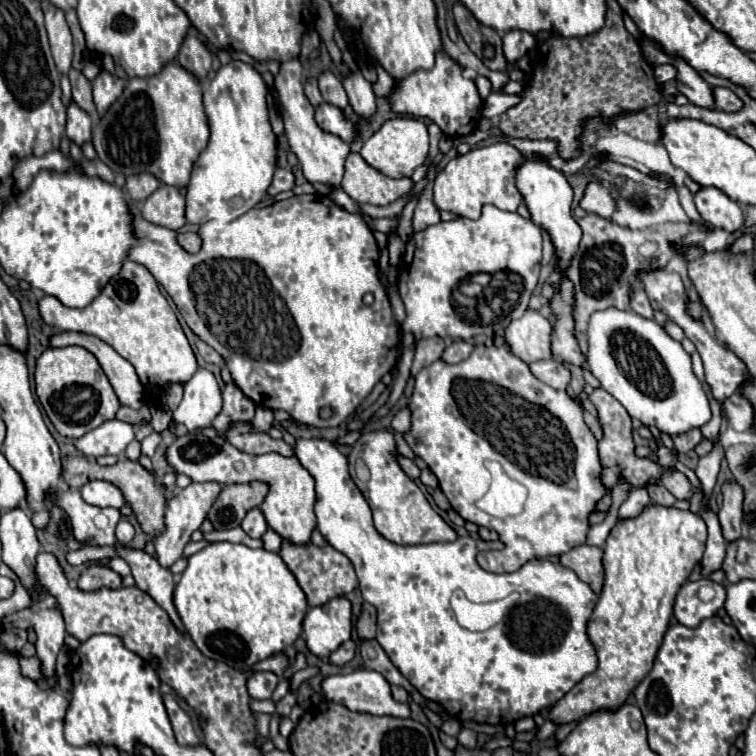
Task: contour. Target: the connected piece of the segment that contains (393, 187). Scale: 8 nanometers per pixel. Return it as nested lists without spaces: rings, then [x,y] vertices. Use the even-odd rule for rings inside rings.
[[[348,154],[346,158],[346,172],[342,180],[344,192],[356,200],[374,206],[386,206],[396,202],[398,198],[412,192],[414,180],[412,178],[388,178],[368,166],[360,154]]]

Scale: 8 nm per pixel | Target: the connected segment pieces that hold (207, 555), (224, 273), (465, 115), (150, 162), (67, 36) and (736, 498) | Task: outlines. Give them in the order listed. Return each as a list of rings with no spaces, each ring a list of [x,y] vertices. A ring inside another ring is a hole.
[[[232,542],[208,544],[204,550],[188,558],[188,566],[174,588],[174,606],[196,648],[206,658],[224,662],[236,670],[246,670],[256,662],[294,644],[302,632],[302,620],[308,612],[302,588],[278,554],[266,552],[264,548],[254,550]]]
[[[304,194],[304,196],[292,196],[288,200],[282,202],[274,202],[270,206],[264,208],[252,208],[248,210],[244,216],[238,216],[232,222],[206,222],[200,226],[200,238],[202,238],[202,248],[198,254],[188,254],[178,242],[176,242],[176,232],[162,228],[162,226],[154,226],[150,222],[146,222],[138,208],[132,204],[132,212],[136,214],[134,220],[134,230],[138,236],[138,244],[130,248],[130,260],[138,262],[142,266],[146,266],[152,276],[158,280],[158,284],[164,286],[164,290],[168,292],[168,296],[174,300],[174,304],[178,306],[182,318],[186,320],[186,324],[190,326],[190,330],[204,340],[208,346],[212,346],[224,360],[226,366],[234,378],[234,384],[256,404],[256,406],[264,406],[270,410],[284,410],[288,412],[294,420],[306,424],[306,426],[316,426],[316,428],[326,428],[326,426],[338,426],[340,422],[344,422],[350,414],[356,412],[356,408],[362,404],[362,400],[370,394],[370,390],[374,388],[374,384],[386,374],[390,372],[400,356],[400,332],[398,326],[392,318],[392,308],[390,308],[390,300],[388,300],[388,290],[380,280],[380,250],[378,244],[374,240],[372,230],[368,228],[368,224],[364,222],[364,218],[360,214],[352,214],[346,212],[344,208],[340,208],[334,200],[330,200],[328,196],[322,194]],[[372,292],[374,294],[374,304],[366,306],[362,302],[364,294]],[[322,406],[330,406],[334,410],[334,416],[328,420],[320,418],[320,408]]]
[[[444,50],[436,54],[436,66],[432,70],[416,70],[406,78],[398,80],[388,94],[388,104],[392,112],[400,116],[414,116],[414,118],[428,118],[440,126],[440,130],[450,136],[466,136],[478,128],[480,112],[482,112],[482,98],[474,80],[464,78],[462,66],[450,58]]]
[[[168,62],[152,78],[130,78],[124,94],[96,122],[92,142],[112,172],[154,174],[164,184],[186,186],[198,154],[210,136],[200,80],[178,62]]]
[[[48,2],[44,16],[46,16],[46,32],[50,38],[50,48],[52,48],[56,68],[62,74],[68,74],[70,64],[72,64],[72,34],[64,18],[64,10]]]
[[[734,482],[724,484],[722,488],[724,494],[724,504],[718,510],[718,520],[722,526],[722,534],[726,542],[736,542],[742,538],[742,522],[744,522],[744,514],[742,514],[742,488]]]

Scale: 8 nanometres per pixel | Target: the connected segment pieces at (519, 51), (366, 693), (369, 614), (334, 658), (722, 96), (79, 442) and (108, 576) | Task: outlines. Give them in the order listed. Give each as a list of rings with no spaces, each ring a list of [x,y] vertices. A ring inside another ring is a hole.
[[[522,30],[506,32],[502,40],[504,40],[504,56],[510,62],[516,62],[518,58],[522,58],[528,50],[536,46],[536,36],[530,32],[522,32]]]
[[[354,670],[350,674],[336,674],[336,676],[328,676],[322,682],[322,690],[328,696],[328,700],[342,704],[354,712],[364,712],[364,714],[372,714],[372,716],[394,716],[394,718],[410,718],[410,706],[396,702],[392,698],[390,692],[390,684],[386,682],[386,678],[374,670]]]
[[[372,604],[362,606],[362,616],[358,620],[358,634],[362,640],[376,636],[376,608]]]
[[[348,640],[336,652],[330,654],[330,662],[336,666],[344,666],[346,662],[350,662],[354,658],[354,652],[356,652],[356,644],[352,640]]]
[[[714,88],[714,100],[716,106],[724,112],[738,112],[744,106],[742,100],[728,88]]]
[[[108,420],[102,426],[90,430],[88,434],[72,440],[72,444],[84,456],[104,456],[104,454],[122,454],[126,446],[134,440],[134,428],[120,420]]]
[[[92,564],[90,568],[86,568],[78,580],[78,588],[84,592],[92,592],[92,590],[100,590],[100,588],[120,588],[122,586],[122,578],[112,572],[108,566],[104,564]]]

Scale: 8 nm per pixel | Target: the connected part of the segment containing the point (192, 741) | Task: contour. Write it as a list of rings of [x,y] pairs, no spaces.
[[[164,694],[164,706],[168,712],[168,718],[172,722],[174,728],[174,736],[178,744],[184,746],[198,746],[198,738],[196,738],[196,730],[194,730],[194,722],[192,718],[180,708],[180,704],[176,702],[176,698],[172,694]]]

